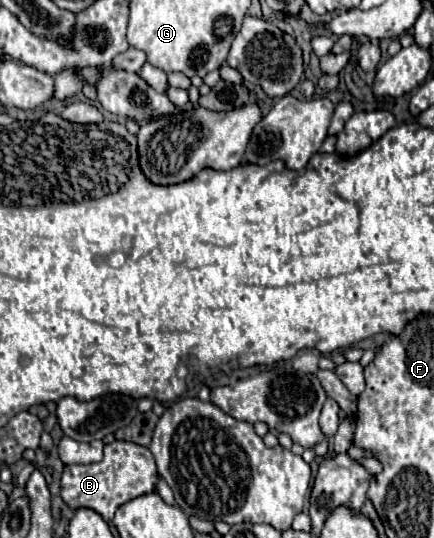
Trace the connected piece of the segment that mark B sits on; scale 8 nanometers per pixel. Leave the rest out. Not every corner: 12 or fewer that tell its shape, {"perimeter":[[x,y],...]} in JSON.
{"perimeter":[[113,441],[99,463],[67,465],[61,499],[105,521],[155,491],[147,447]]}

